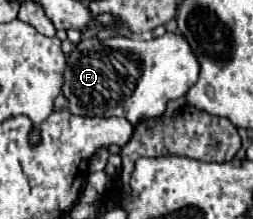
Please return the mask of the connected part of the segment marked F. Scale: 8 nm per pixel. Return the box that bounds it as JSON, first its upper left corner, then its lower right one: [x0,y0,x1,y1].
[61,33,199,125]

